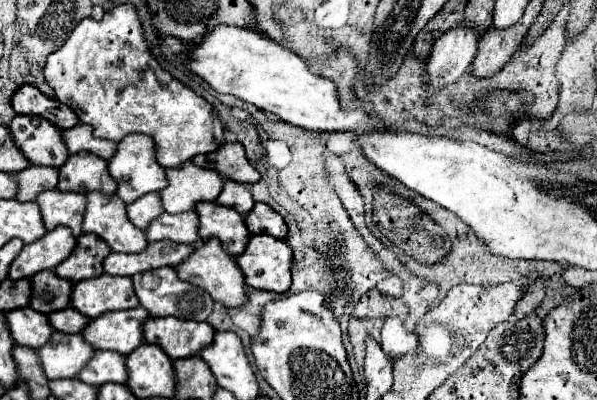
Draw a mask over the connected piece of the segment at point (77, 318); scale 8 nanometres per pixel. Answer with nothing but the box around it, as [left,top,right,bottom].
[49,307,89,333]

